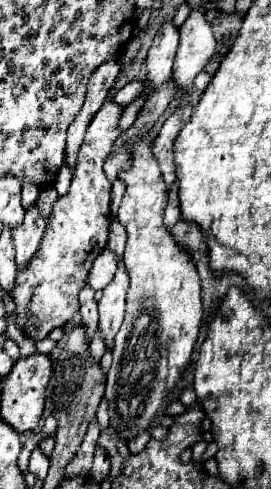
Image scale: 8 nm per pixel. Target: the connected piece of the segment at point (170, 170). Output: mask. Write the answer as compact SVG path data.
M178 108L160 128L156 140L154 140L154 158L160 164L162 170L162 178L166 182L166 186L172 186L176 182L176 166L174 166L174 140L178 136L178 132L182 130L182 126L188 122L192 114L192 108Z

